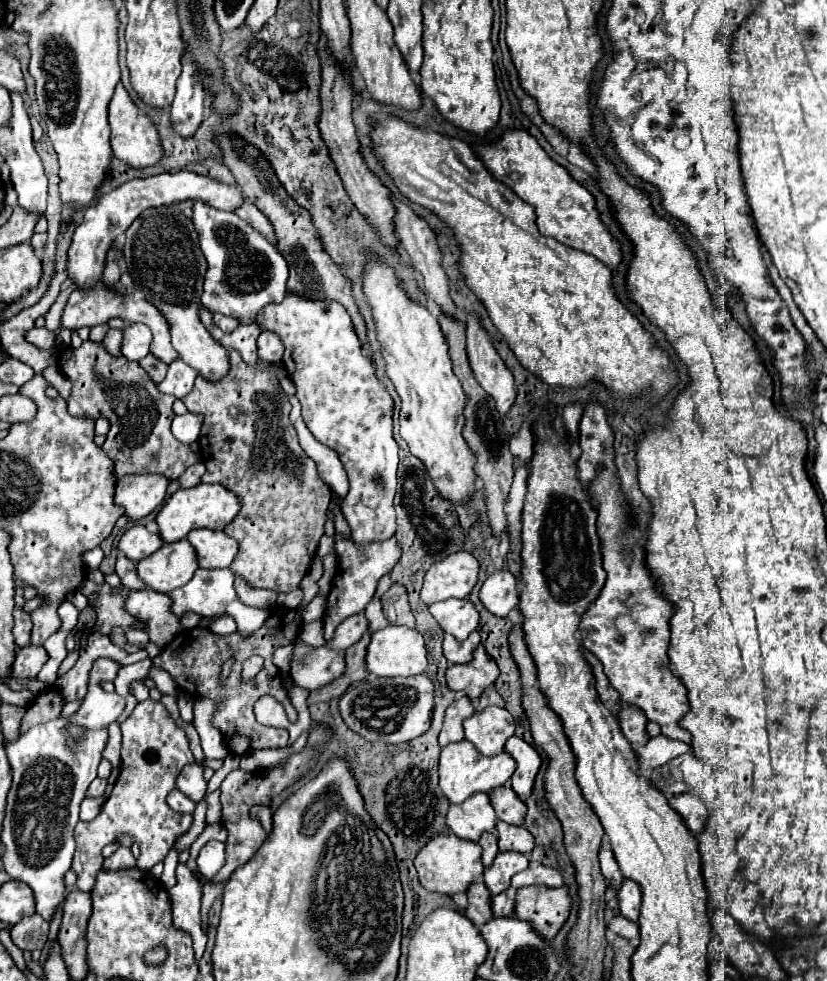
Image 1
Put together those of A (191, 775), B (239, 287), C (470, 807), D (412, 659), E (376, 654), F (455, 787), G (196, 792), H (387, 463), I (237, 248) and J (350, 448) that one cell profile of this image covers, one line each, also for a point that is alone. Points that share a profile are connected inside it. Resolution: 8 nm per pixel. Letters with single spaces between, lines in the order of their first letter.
A G
B I
C
D E
F
H J

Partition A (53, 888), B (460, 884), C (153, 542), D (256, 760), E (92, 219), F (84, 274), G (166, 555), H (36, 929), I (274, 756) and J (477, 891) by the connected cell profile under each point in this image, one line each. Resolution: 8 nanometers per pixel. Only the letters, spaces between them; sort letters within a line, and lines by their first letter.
A
B
C
D I
E F
G
H
J

